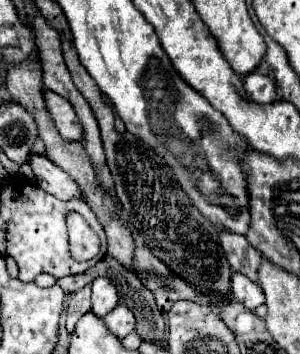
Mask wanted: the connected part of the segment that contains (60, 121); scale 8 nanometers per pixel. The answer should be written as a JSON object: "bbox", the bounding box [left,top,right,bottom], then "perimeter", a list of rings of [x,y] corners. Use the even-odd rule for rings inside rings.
{"bbox":[44,91,84,141],"perimeter":[[[44,91],[44,97],[46,97],[48,109],[54,117],[56,129],[62,135],[62,139],[64,141],[80,141],[84,129],[80,125],[80,119],[76,117],[76,111],[72,109],[70,101],[52,93],[52,91]]]}

